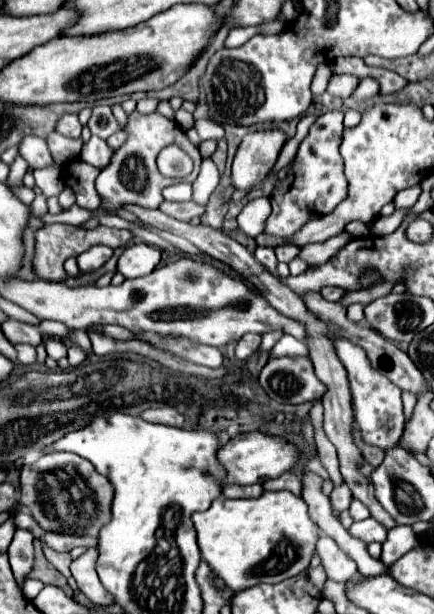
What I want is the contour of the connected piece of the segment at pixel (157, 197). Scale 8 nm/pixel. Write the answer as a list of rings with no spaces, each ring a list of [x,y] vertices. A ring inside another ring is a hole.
[[[95,105],[94,109],[92,109],[92,117],[88,121],[88,127],[90,127],[92,135],[98,135],[102,139],[108,139],[112,133],[118,131],[126,131],[126,135],[128,135],[127,142],[113,154],[111,163],[104,171],[100,171],[100,175],[96,177],[96,191],[104,199],[102,207],[106,207],[106,209],[120,209],[126,203],[134,203],[134,205],[148,207],[148,209],[158,209],[158,205],[164,201],[164,197],[162,197],[162,189],[164,187],[176,185],[176,183],[182,183],[182,181],[194,183],[194,179],[198,177],[200,163],[202,163],[202,155],[200,155],[198,147],[188,141],[186,133],[174,121],[162,117],[160,113],[142,115],[138,111],[132,111],[132,115],[128,115],[128,123],[120,125],[116,121],[116,117],[112,115],[110,107]],[[170,143],[178,143],[194,161],[194,171],[188,177],[184,177],[184,179],[166,179],[156,167],[156,157],[158,157],[160,149],[170,145]],[[130,156],[132,156],[132,163],[128,163],[124,167],[124,160]]]

